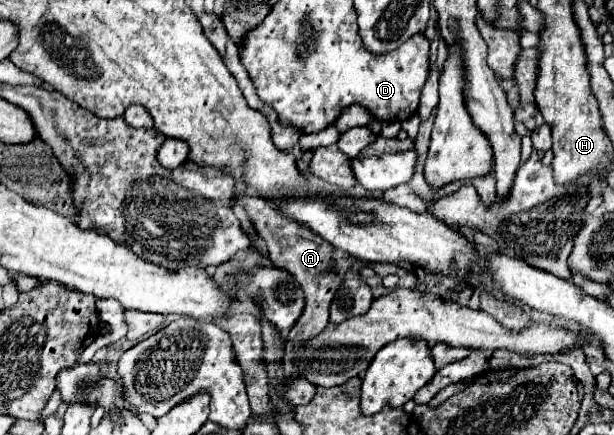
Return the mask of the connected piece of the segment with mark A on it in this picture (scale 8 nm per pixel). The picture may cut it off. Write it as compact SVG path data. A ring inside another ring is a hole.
M231 197L231 209L239 205L245 209L247 217L251 217L251 223L257 231L257 235L267 243L267 253L273 261L275 267L287 269L297 283L301 285L305 293L305 309L299 317L299 321L291 327L291 333L287 339L291 341L305 341L315 337L319 331L323 331L329 323L329 305L333 301L333 295L341 283L339 275L331 273L331 263L333 263L333 247L331 243L323 241L317 233L311 233L305 225L299 225L297 221L289 221L281 211L271 207L263 197Z

